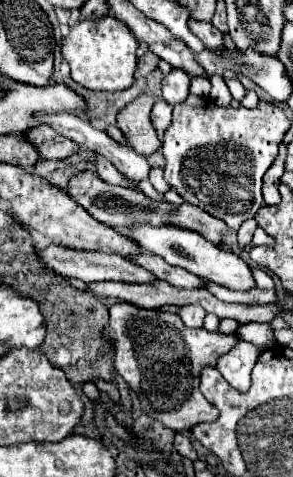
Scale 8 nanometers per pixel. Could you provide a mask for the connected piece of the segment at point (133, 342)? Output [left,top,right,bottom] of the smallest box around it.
[104,303,240,431]

